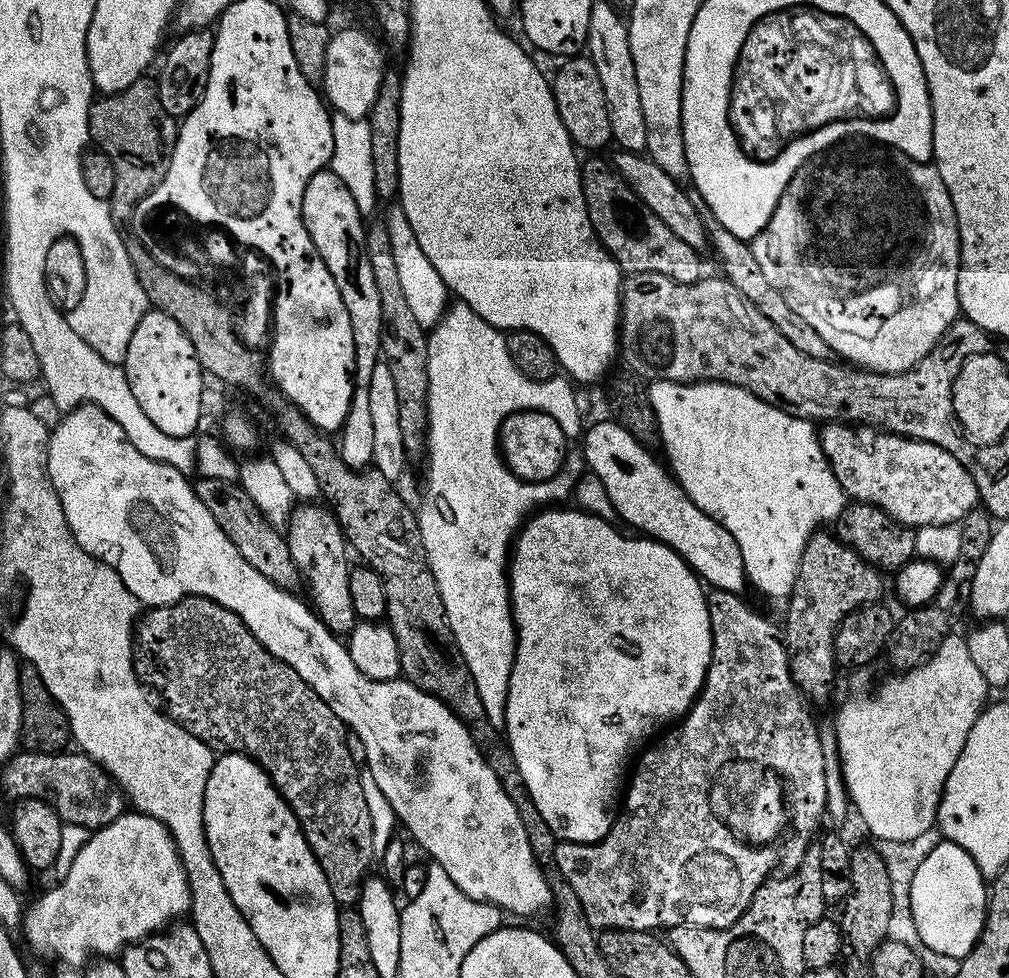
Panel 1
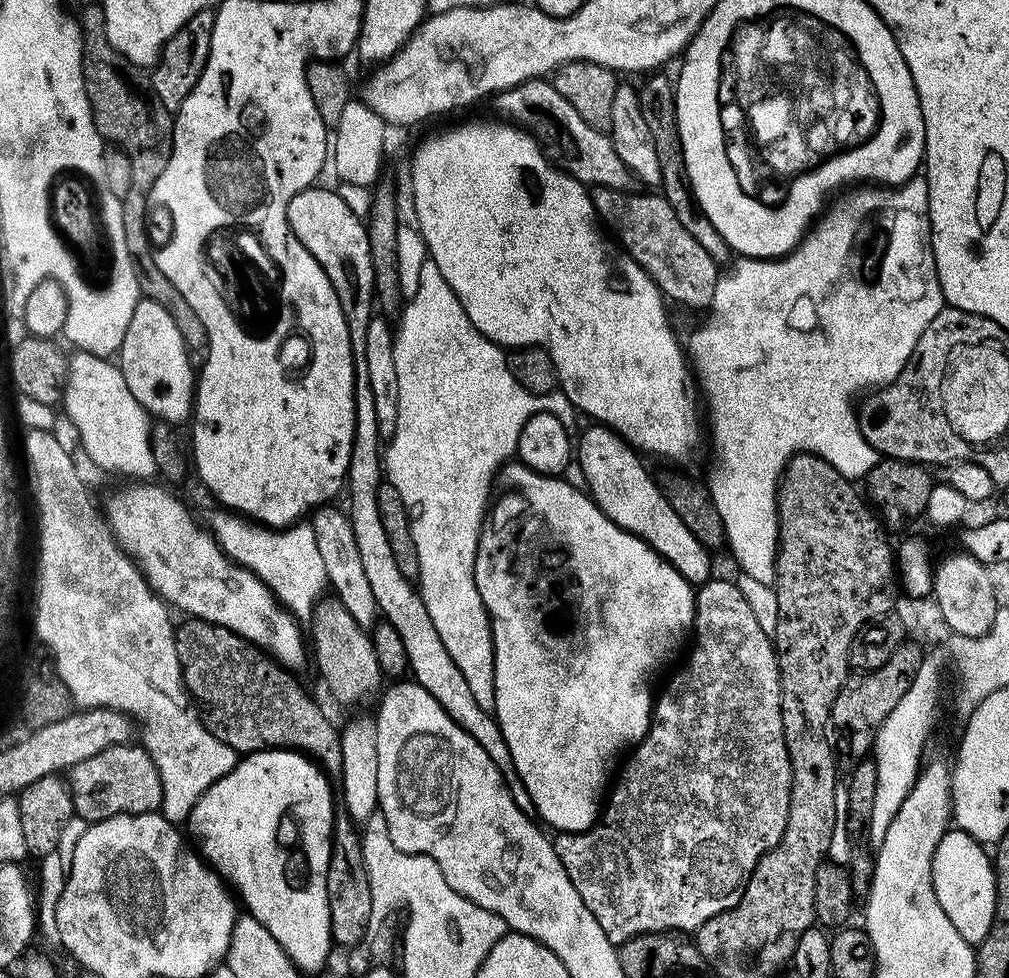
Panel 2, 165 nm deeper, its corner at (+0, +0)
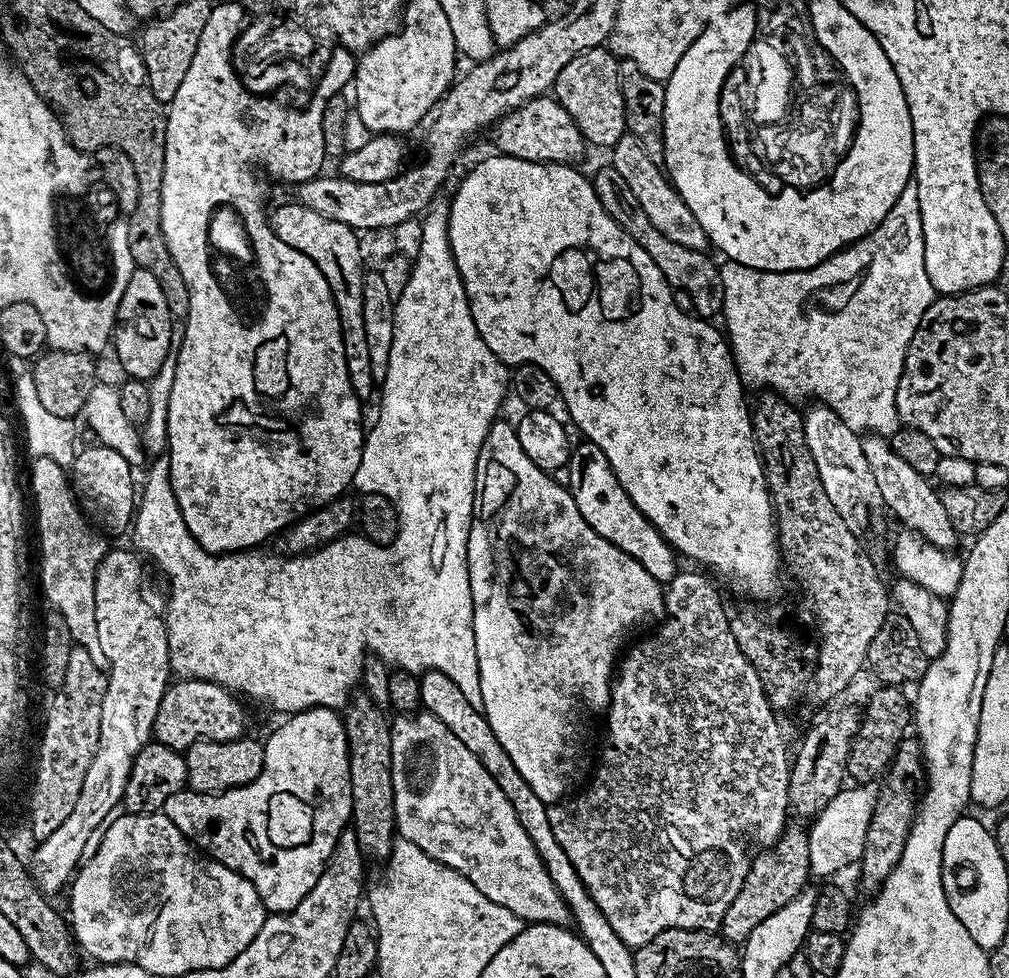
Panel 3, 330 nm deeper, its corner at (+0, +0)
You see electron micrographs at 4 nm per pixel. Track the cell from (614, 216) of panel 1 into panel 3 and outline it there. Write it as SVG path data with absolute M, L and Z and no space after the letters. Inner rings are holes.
M604 166L597 170L596 177L594 175L591 177L590 183L594 186L610 218L614 218L614 222L618 222L618 226L622 226L622 230L626 230L626 234L630 234L630 238L634 238L634 242L638 242L638 246L642 246L642 250L646 250L646 254L654 258L654 266L662 270L662 274L673 289L680 291L681 288L692 299L691 311L700 318L719 317L724 311L724 287L720 264L712 261L707 251L690 250L666 238L666 234L662 234L662 230L658 230L654 222L646 218L646 210L638 206L638 198L634 198L630 186L622 182L622 174L618 174L618 170L614 170L611 166Z

